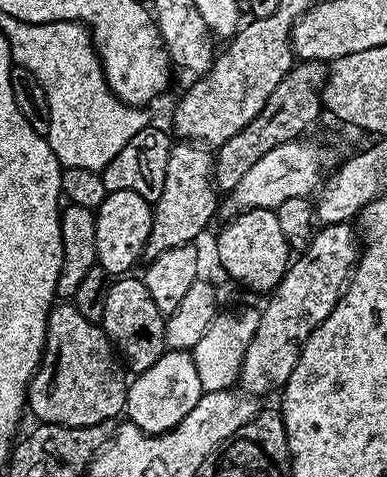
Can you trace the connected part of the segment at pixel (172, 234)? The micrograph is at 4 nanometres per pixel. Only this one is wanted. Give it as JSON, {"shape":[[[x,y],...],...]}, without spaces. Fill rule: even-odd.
{"shape":[[[171,144],[168,171],[164,171],[164,191],[160,191],[160,199],[152,205],[154,218],[146,244],[147,258],[164,255],[164,251],[172,247],[197,242],[197,237],[209,227],[214,213],[216,217],[220,209],[220,193],[214,181],[214,164],[211,150],[201,144]]]}

